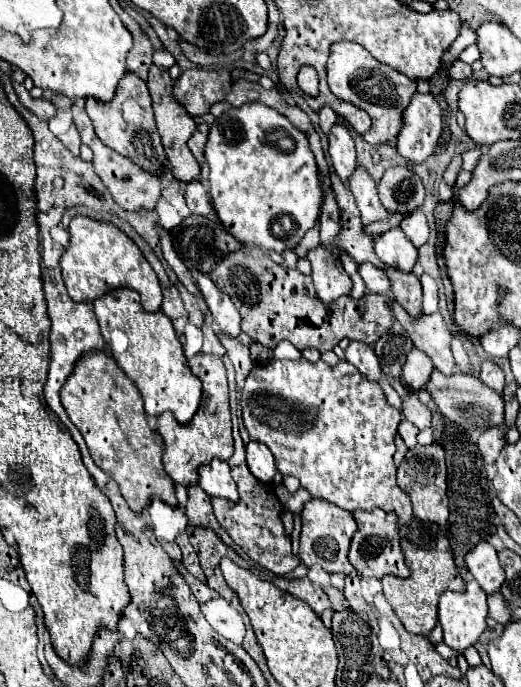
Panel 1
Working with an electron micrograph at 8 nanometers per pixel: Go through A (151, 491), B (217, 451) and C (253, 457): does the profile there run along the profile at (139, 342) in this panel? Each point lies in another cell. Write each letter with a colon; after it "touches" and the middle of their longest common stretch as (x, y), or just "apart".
A: touches (129, 379)
B: touches (199, 402)
C: apart

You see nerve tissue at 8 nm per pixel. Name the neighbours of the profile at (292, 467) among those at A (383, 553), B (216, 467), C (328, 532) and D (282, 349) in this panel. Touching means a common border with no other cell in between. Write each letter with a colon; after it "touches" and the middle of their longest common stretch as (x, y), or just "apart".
A: touches (380, 510)
B: apart
C: touches (332, 503)
D: touches (288, 359)

